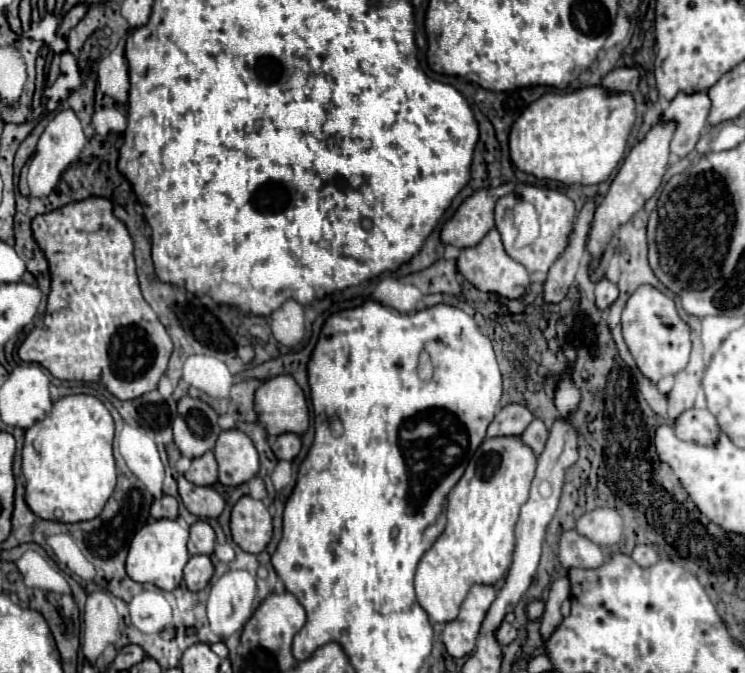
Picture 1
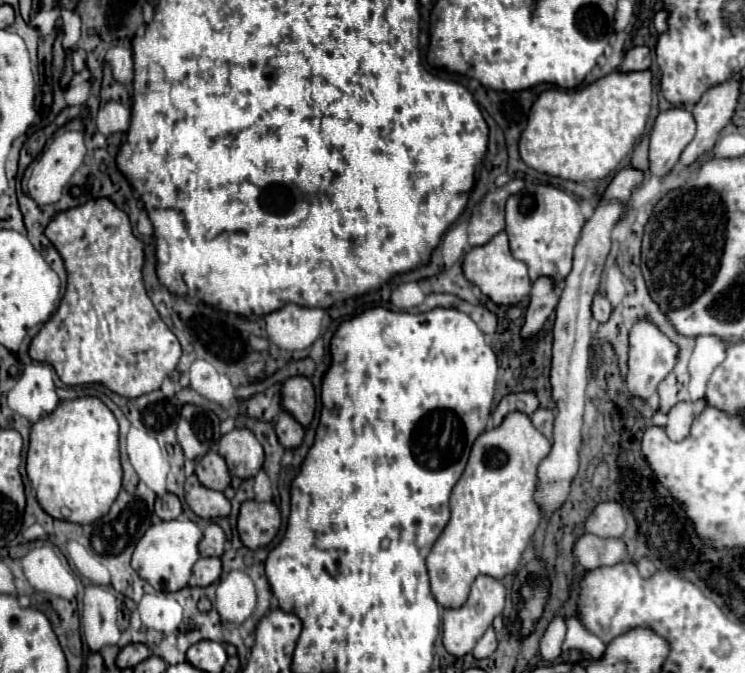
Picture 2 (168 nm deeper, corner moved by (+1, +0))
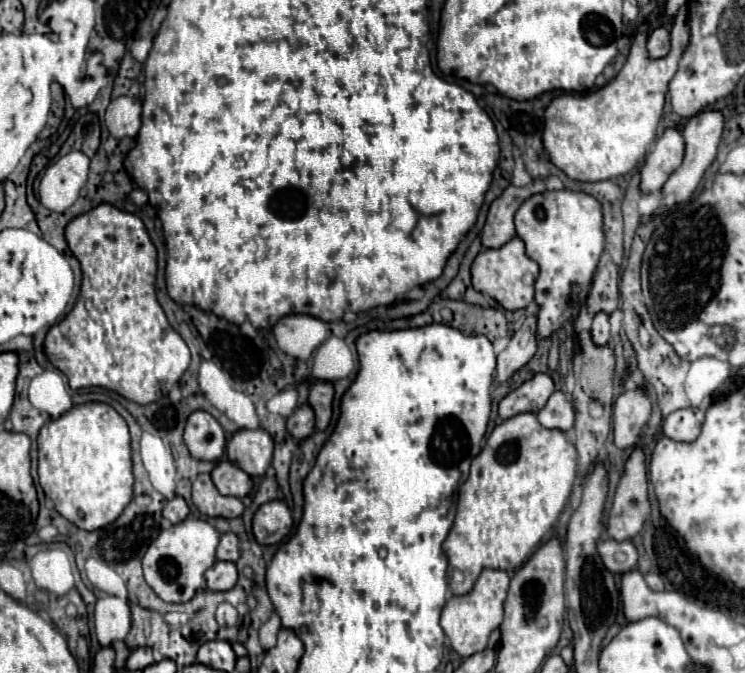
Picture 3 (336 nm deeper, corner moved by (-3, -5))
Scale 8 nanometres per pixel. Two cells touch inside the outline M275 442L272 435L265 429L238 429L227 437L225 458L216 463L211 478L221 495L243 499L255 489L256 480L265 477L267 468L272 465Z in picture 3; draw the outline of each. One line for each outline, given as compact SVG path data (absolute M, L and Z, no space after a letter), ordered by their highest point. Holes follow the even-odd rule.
M238 429L227 437L225 459L261 480L272 465L275 442L265 429Z
M223 458L216 463L210 474L213 484L221 495L243 499L245 495L251 494L255 489L256 479L250 477L248 473L228 459Z

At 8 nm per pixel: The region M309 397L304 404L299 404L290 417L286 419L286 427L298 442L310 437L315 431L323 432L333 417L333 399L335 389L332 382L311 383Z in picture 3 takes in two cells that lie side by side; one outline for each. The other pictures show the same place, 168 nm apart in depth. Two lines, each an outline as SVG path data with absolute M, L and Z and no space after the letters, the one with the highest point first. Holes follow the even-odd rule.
M313 382L311 383L311 391L306 400L313 407L316 417L316 430L325 431L331 423L333 417L333 399L335 397L335 389L332 382Z
M306 400L299 404L290 417L286 419L286 427L298 442L310 437L316 430L316 417L313 407Z

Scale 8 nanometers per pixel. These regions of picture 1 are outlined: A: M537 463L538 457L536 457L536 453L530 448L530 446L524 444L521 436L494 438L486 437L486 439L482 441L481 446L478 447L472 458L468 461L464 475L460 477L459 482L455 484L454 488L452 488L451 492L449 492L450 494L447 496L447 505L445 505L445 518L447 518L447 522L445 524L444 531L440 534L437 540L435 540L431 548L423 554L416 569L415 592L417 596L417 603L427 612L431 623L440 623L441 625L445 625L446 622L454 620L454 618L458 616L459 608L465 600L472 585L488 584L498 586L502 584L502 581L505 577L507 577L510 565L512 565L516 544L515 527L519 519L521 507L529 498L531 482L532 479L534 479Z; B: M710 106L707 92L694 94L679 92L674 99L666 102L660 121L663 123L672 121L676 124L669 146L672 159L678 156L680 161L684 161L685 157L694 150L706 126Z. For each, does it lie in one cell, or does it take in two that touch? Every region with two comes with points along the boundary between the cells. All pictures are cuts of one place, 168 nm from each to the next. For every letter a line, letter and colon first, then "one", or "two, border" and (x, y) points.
A: one
B: one

